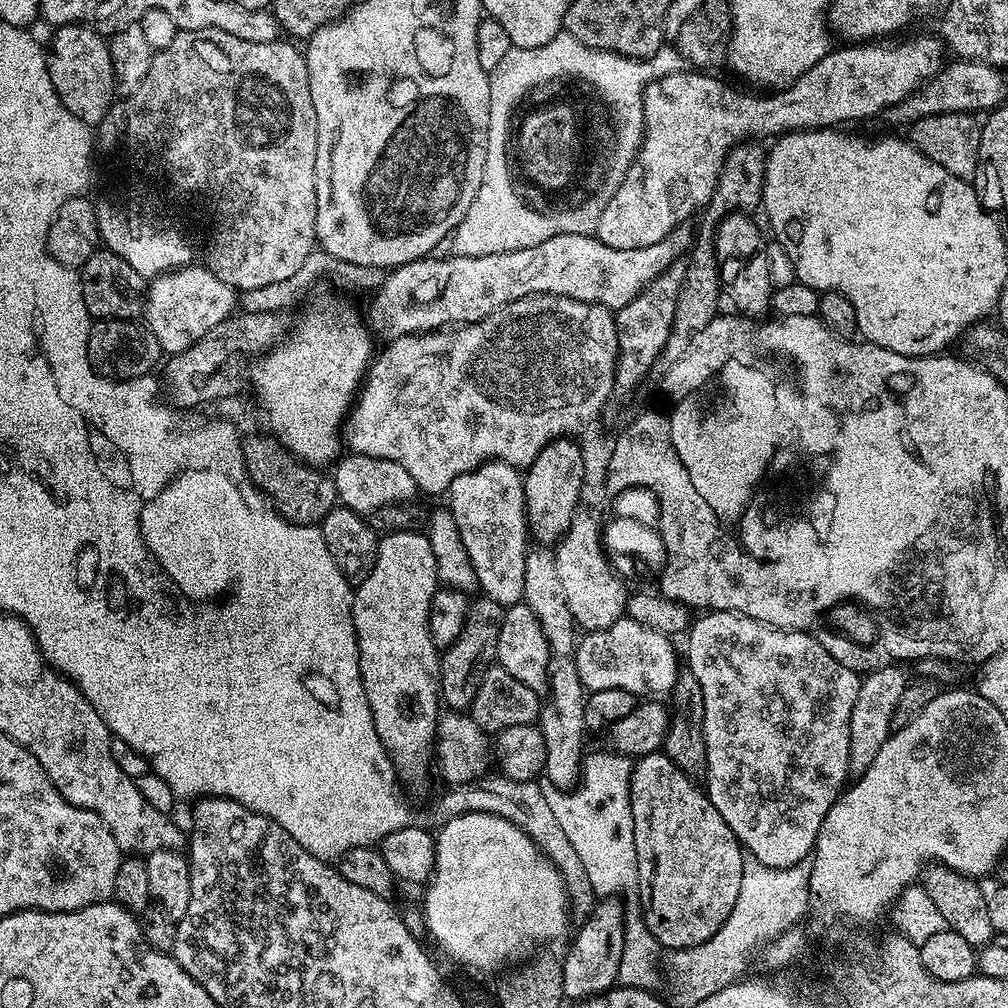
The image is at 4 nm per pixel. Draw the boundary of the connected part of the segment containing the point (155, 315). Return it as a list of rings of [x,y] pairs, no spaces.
[[[206,266],[196,267],[161,272],[147,285],[142,316],[154,338],[158,338],[161,353],[184,352],[202,338],[206,338],[206,334],[210,334],[214,326],[218,326],[237,311],[236,289],[226,286],[226,282],[222,282],[222,278],[215,276]]]

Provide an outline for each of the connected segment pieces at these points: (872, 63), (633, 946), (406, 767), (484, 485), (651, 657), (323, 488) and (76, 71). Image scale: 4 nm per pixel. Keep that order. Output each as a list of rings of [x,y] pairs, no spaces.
[[[935,35],[932,36],[916,36],[913,40],[900,40],[897,44],[888,44],[892,42],[856,42],[851,46],[840,46],[837,50],[828,51],[821,60],[814,62],[814,66],[810,66],[810,70],[806,70],[806,74],[802,74],[793,84],[787,85],[783,90],[773,91],[764,96],[751,96],[748,92],[735,92],[732,88],[724,88],[724,84],[720,80],[715,80],[715,75],[707,74],[702,70],[681,70],[674,74],[666,74],[662,78],[652,80],[644,88],[644,140],[641,142],[637,156],[628,168],[628,172],[615,185],[610,202],[606,206],[606,210],[602,210],[602,218],[598,222],[595,230],[595,237],[601,240],[606,246],[617,248],[618,250],[638,250],[642,246],[654,246],[654,242],[662,242],[662,238],[666,238],[672,233],[673,228],[677,227],[676,211],[683,206],[688,200],[691,192],[700,192],[701,201],[708,201],[712,196],[714,186],[718,182],[718,174],[722,162],[726,158],[726,154],[736,144],[742,144],[749,138],[764,138],[760,136],[772,136],[771,138],[779,138],[785,132],[806,132],[818,128],[836,128],[844,126],[847,120],[868,120],[871,116],[887,113],[889,108],[893,108],[898,102],[902,102],[907,96],[919,89],[921,84],[940,73],[942,65],[945,63],[945,49],[942,47],[941,41]]]
[[[608,752],[589,753],[584,758],[580,784],[575,788],[558,788],[545,776],[537,784],[545,795],[545,801],[557,819],[558,826],[565,831],[566,838],[577,851],[578,858],[586,869],[592,892],[600,898],[621,896],[624,905],[625,946],[622,947],[622,960],[618,967],[619,983],[626,988],[652,990],[662,980],[658,971],[662,964],[662,949],[646,926],[642,911],[643,900],[640,899],[633,812],[629,806],[629,784],[634,762],[629,756]]]
[[[419,531],[419,532],[395,532],[395,533],[394,533],[394,534],[390,534],[390,535],[389,535],[389,536],[385,536],[385,537],[383,537],[383,539],[381,539],[381,540],[380,540],[380,541],[379,541],[379,543],[377,543],[377,545],[376,545],[376,561],[375,561],[375,562],[374,562],[374,570],[370,570],[370,574],[369,574],[369,575],[368,575],[368,576],[367,576],[367,578],[365,578],[365,580],[363,580],[363,581],[362,581],[362,582],[361,582],[361,583],[360,583],[360,584],[357,584],[357,585],[355,585],[355,588],[354,588],[354,595],[353,595],[353,598],[352,598],[352,617],[353,617],[353,618],[354,618],[354,630],[355,630],[355,631],[356,631],[356,641],[357,641],[357,642],[358,642],[358,654],[359,654],[359,655],[360,655],[360,673],[361,673],[361,674],[362,674],[362,682],[363,682],[363,683],[364,683],[364,689],[365,689],[365,690],[366,690],[366,698],[367,698],[367,699],[368,699],[368,701],[369,701],[369,702],[370,702],[370,710],[371,710],[371,711],[372,711],[372,717],[373,717],[373,718],[374,718],[374,726],[375,726],[375,727],[376,727],[376,729],[377,729],[377,730],[378,730],[378,738],[379,738],[379,739],[380,739],[380,740],[381,740],[381,741],[382,741],[382,743],[383,743],[383,744],[384,744],[384,749],[385,749],[385,750],[387,750],[387,751],[388,751],[388,752],[389,752],[389,753],[390,753],[390,755],[391,755],[391,757],[392,757],[392,764],[393,764],[393,765],[394,765],[394,767],[395,767],[395,768],[396,768],[396,771],[397,771],[397,773],[398,773],[398,776],[399,776],[399,779],[400,779],[400,780],[401,780],[401,781],[403,781],[403,783],[404,783],[404,784],[405,784],[405,785],[408,785],[408,784],[420,784],[420,783],[422,783],[422,782],[423,782],[423,780],[424,780],[424,779],[426,779],[426,778],[427,778],[427,776],[428,776],[428,768],[429,768],[429,772],[430,772],[430,767],[431,767],[431,764],[432,764],[432,757],[433,757],[433,754],[434,754],[434,749],[435,749],[435,746],[436,746],[436,721],[437,721],[437,720],[439,720],[439,719],[440,719],[440,717],[441,717],[441,715],[442,715],[442,697],[441,697],[441,695],[440,695],[440,657],[441,657],[441,653],[440,653],[440,652],[439,652],[439,651],[438,651],[438,650],[437,650],[437,648],[436,648],[436,647],[435,647],[435,646],[434,646],[434,642],[433,642],[433,641],[432,641],[432,639],[431,639],[431,638],[430,638],[430,598],[431,598],[431,597],[432,597],[432,595],[433,595],[433,594],[435,594],[435,592],[436,592],[436,589],[437,589],[437,587],[438,587],[438,581],[437,581],[437,579],[436,579],[436,563],[435,563],[435,562],[434,562],[434,550],[430,550],[430,542],[429,542],[429,541],[428,541],[428,538],[427,538],[427,535],[425,535],[425,533],[424,533],[424,532],[423,532],[423,531]]]
[[[489,460],[487,464],[478,466],[466,474],[458,474],[458,478],[454,478],[454,482],[447,490],[446,499],[448,499],[446,507],[458,526],[458,534],[462,534],[462,546],[466,546],[466,554],[470,554],[479,591],[494,602],[505,606],[521,603],[526,582],[526,558],[530,551],[521,473],[506,462]]]
[[[621,618],[615,620],[608,628],[597,632],[585,631],[579,637],[574,659],[578,678],[584,683],[588,692],[598,690],[626,690],[632,692],[638,698],[644,698],[647,692],[671,693],[676,686],[678,667],[676,668],[676,648],[671,644],[665,633],[654,630],[645,624],[639,624],[637,620]]]
[[[263,434],[264,436],[247,436],[243,437],[244,445],[244,461],[246,462],[246,470],[248,477],[252,479],[252,484],[270,501],[273,508],[288,521],[289,524],[311,524],[319,525],[320,521],[326,518],[326,514],[330,514],[330,510],[337,507],[338,497],[336,495],[336,482],[331,475],[328,476],[327,471],[321,470],[319,467],[305,464],[287,448],[283,448],[277,442],[276,437],[271,434]]]
[[[83,23],[62,24],[55,29],[52,36],[52,48],[47,53],[50,82],[54,82],[54,90],[58,98],[82,123],[89,126],[99,126],[104,121],[104,115],[111,110],[116,96],[116,83],[114,82],[114,66],[110,62],[110,50],[107,39],[97,32],[95,27],[83,28]]]

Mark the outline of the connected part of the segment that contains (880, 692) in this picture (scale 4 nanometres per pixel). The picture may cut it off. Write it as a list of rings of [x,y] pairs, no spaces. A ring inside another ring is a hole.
[[[881,666],[875,672],[869,672],[860,681],[858,698],[854,702],[854,710],[850,714],[850,762],[848,763],[849,773],[853,777],[860,776],[874,762],[878,750],[882,750],[882,742],[893,731],[892,715],[896,707],[901,707],[905,699],[905,692],[910,683],[910,676],[907,676],[900,668],[887,668]]]

